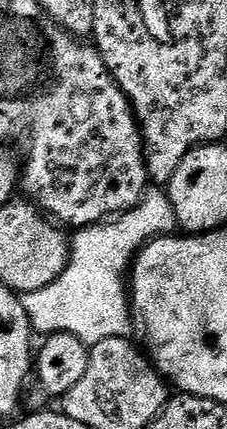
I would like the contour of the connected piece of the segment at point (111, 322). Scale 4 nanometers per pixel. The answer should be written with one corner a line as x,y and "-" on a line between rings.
159,187
148,188
146,194
128,213
120,213
114,219
104,220
98,225
88,225
70,238
69,256
65,271
49,287
41,287
32,293
22,294
21,300
31,320
32,330
39,335
68,333
81,339
88,347
114,337
130,338
131,321
133,325
133,306
129,300
129,285
125,278
139,252
149,241
156,237
176,232
173,207
166,192

